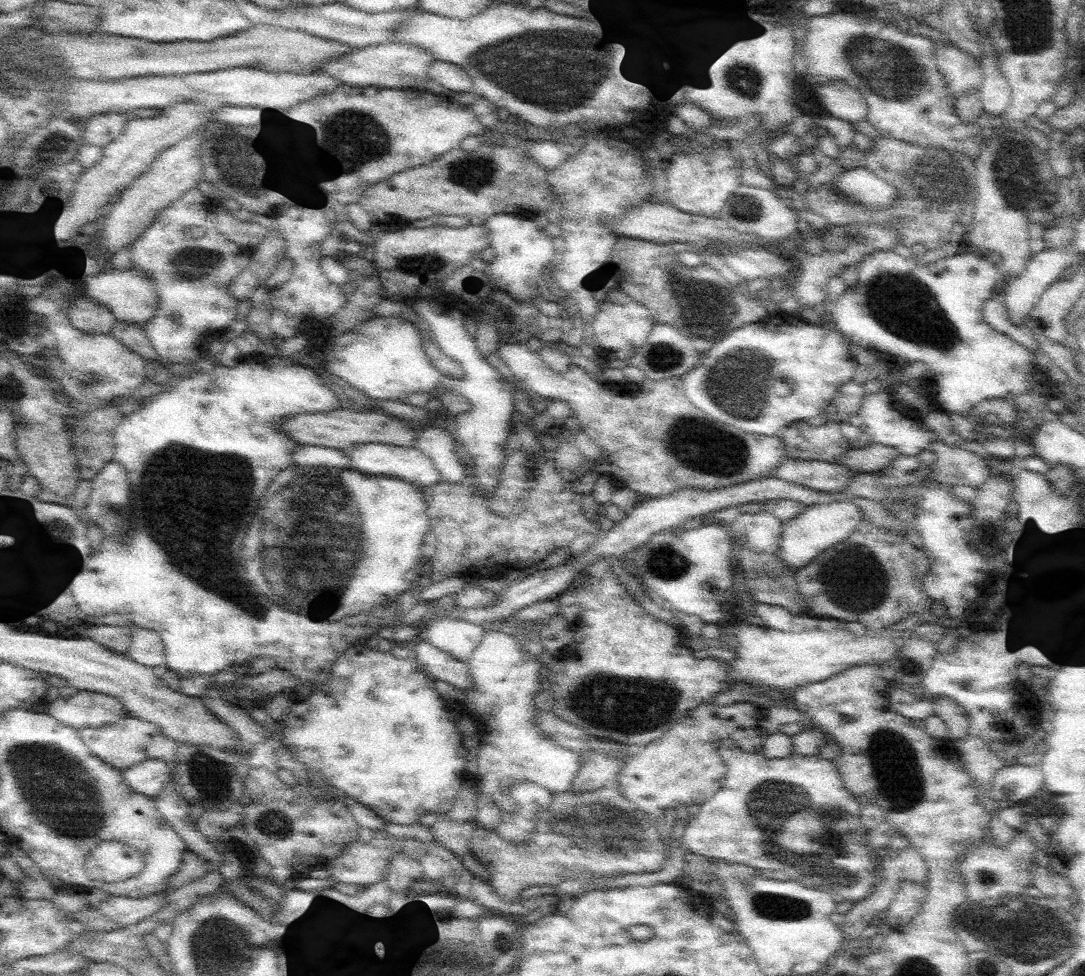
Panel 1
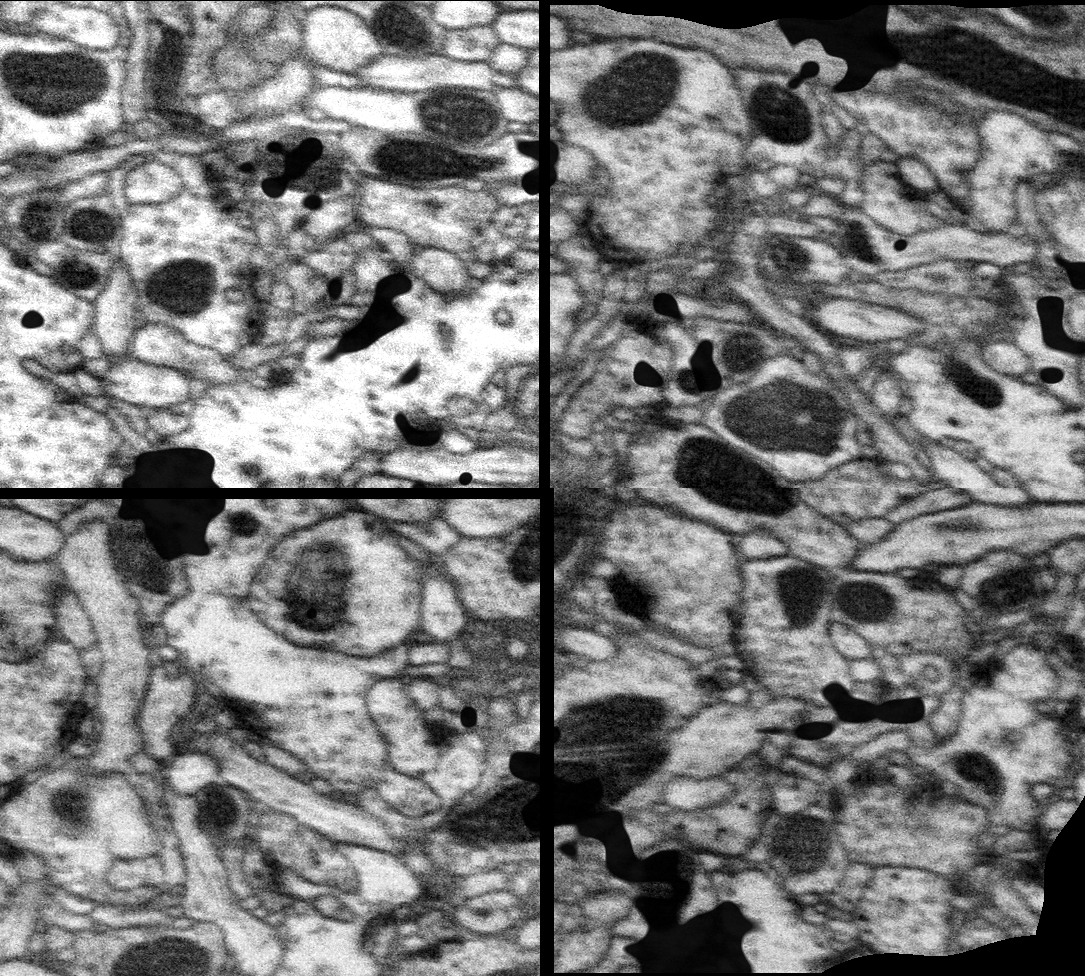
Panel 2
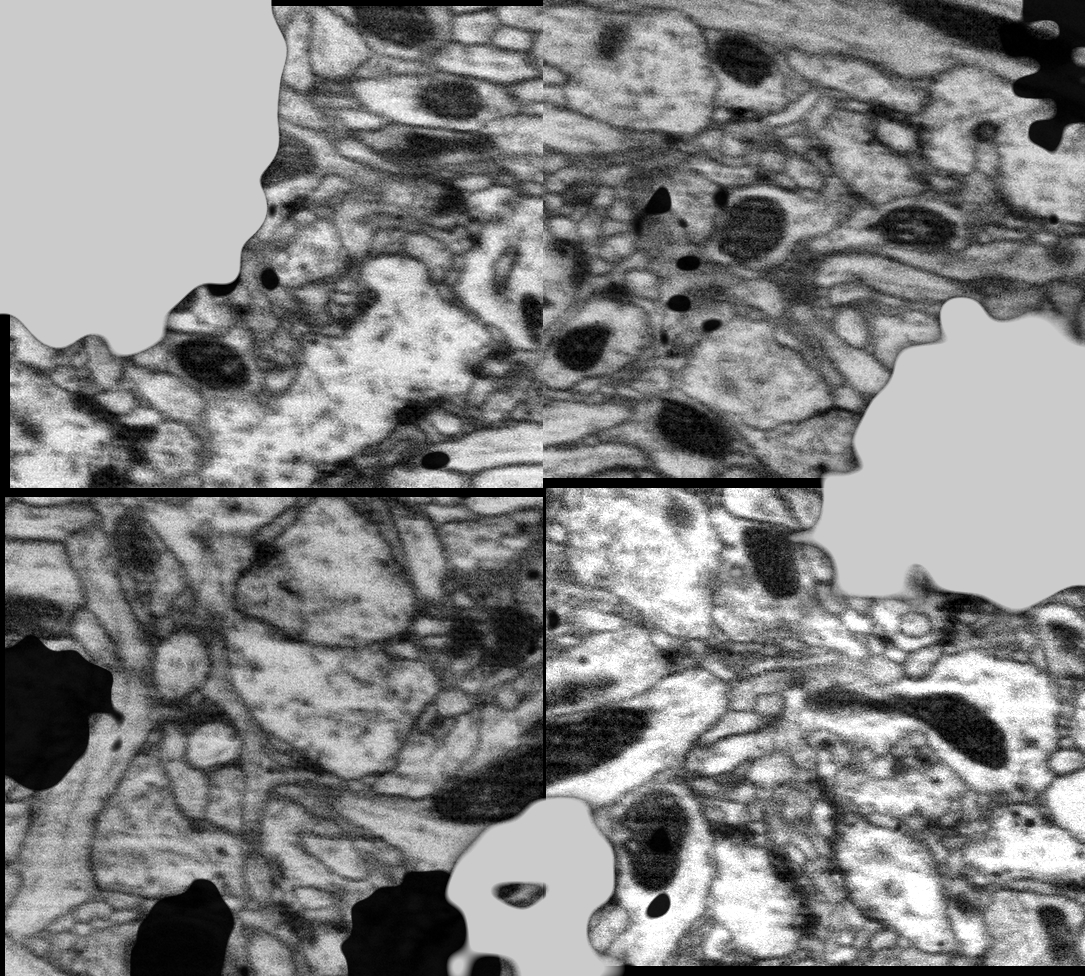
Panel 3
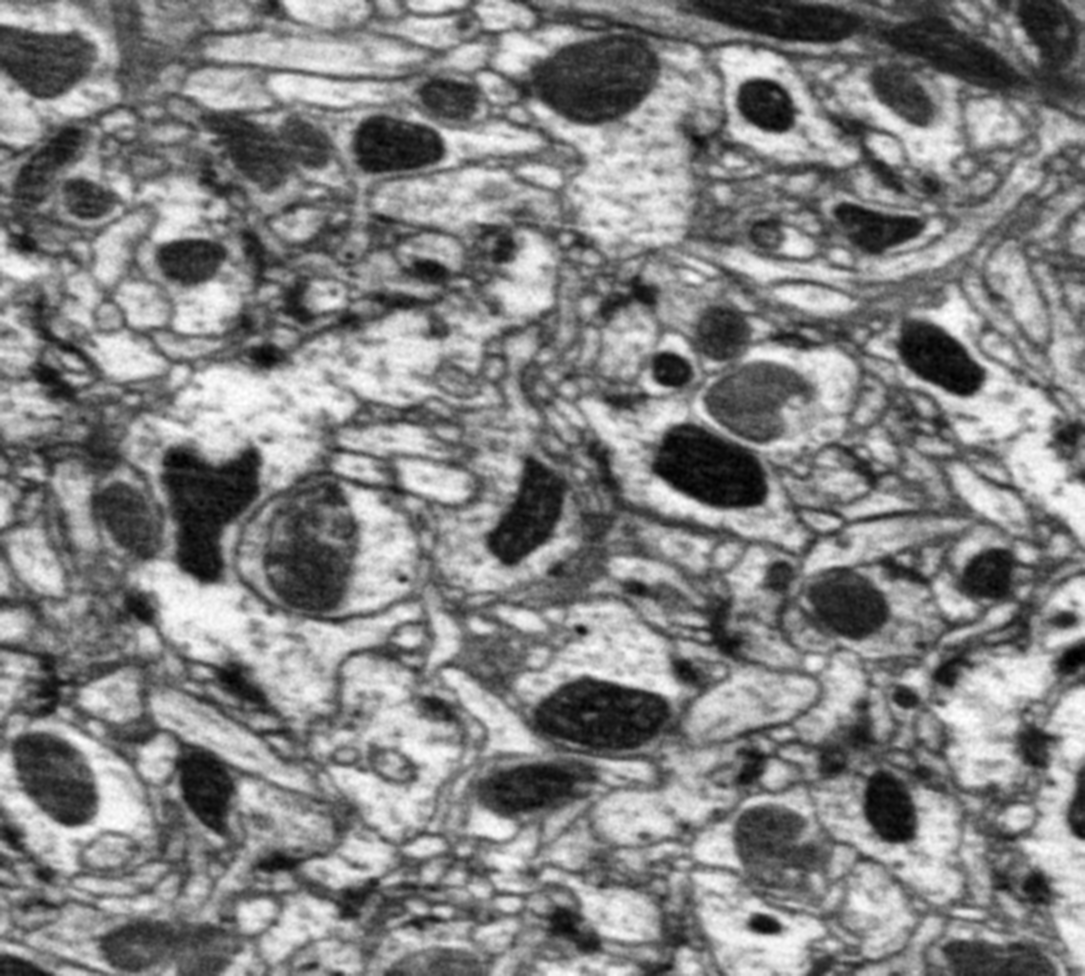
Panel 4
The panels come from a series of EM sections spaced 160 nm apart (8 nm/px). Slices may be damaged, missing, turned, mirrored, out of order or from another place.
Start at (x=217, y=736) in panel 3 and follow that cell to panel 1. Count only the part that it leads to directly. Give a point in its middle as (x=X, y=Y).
(x=149, y=778)

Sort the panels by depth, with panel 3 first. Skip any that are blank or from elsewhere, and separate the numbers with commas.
3, 2, 4, 1

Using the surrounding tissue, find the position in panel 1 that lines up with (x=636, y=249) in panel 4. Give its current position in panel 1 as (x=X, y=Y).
(x=619, y=233)

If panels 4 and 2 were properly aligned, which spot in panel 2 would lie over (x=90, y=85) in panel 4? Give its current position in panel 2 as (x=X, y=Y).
(x=93, y=105)

